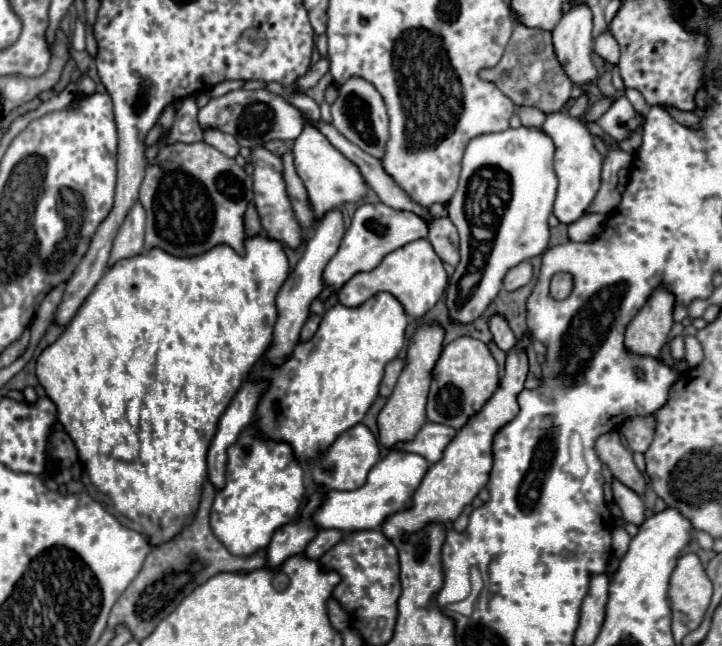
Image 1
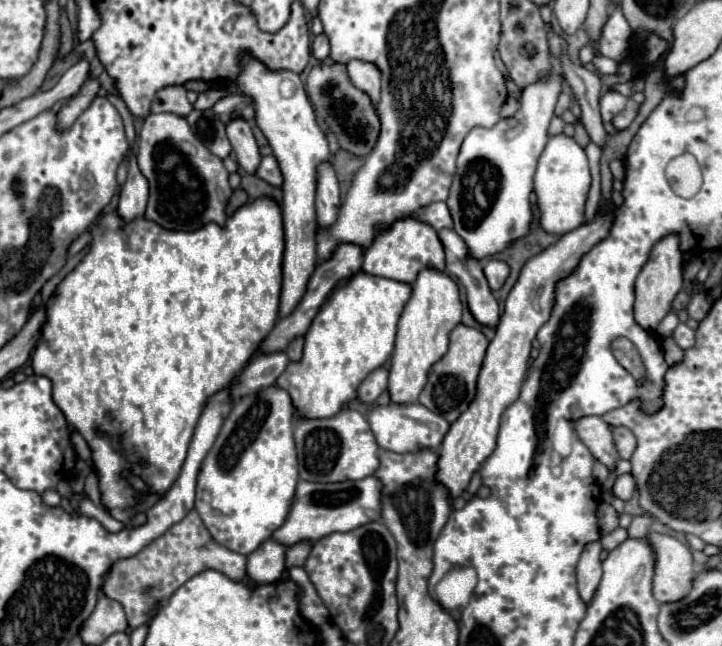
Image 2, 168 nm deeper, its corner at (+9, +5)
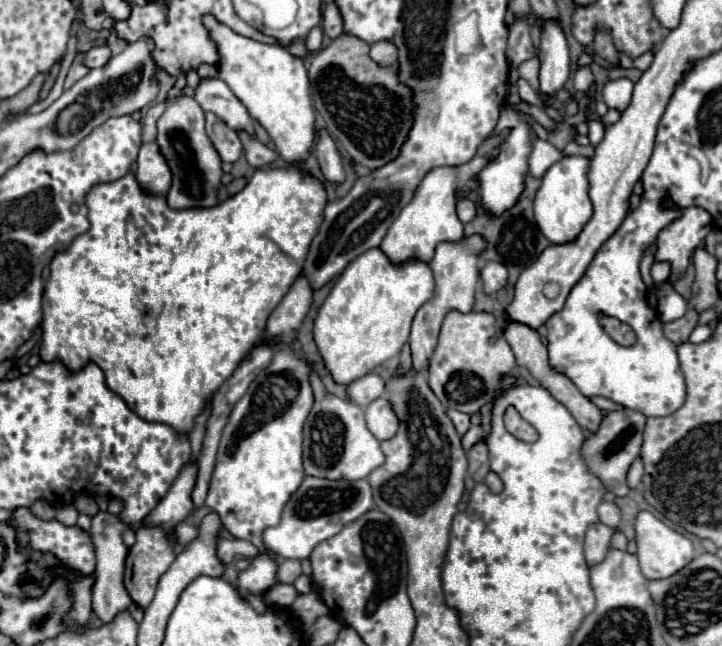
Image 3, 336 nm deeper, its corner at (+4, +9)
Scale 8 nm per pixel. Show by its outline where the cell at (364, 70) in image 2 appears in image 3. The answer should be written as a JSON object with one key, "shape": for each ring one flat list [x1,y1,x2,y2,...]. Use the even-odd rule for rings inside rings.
{"shape":[[374,43,370,47,370,57,376,61,380,67,392,67,396,63,396,47,392,43]]}

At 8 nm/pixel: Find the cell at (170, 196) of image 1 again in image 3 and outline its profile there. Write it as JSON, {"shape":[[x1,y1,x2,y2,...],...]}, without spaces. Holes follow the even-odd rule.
{"shape":[[182,95,156,123,156,143,172,171,172,187,166,193,172,209,206,209,218,205,218,185,222,179,222,159,204,131,204,111,194,97]]}

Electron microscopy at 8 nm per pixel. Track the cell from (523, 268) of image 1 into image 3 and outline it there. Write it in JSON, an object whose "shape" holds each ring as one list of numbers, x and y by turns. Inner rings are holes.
{"shape":[[488,261,482,269,480,269,480,279,484,285,484,293,492,295,498,289,502,289,508,281,508,271,504,267,504,263,496,263,496,261]]}

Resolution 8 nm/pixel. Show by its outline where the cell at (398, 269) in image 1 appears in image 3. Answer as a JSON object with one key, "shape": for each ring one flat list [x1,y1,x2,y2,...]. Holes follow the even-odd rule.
{"shape":[[504,133,498,135,498,137,486,139,480,145,476,157,470,163,462,165,462,167,438,167,438,169,432,169,424,177,424,181,420,183,414,199,402,209,402,213,392,223,392,227,388,229,386,237,380,243,380,251,390,259,390,263,394,263,396,267,404,265,410,259,428,263,432,259,434,249,436,249,438,243,444,243,444,241,458,243,464,237,464,233,462,233,464,227,456,219,454,203,456,203,456,199,464,197,466,191,476,189,476,183,474,183,476,171,480,171,480,167,484,167,496,155,498,145,500,145,502,139,504,139]]}

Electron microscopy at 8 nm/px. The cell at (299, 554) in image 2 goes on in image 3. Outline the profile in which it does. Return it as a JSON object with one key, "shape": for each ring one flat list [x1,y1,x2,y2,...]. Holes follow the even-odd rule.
{"shape":[[284,559,278,567,278,583,292,583,302,573,300,561,296,559]]}

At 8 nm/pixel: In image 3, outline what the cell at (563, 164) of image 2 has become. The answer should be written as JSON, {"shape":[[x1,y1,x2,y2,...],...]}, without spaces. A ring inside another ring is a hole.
{"shape":[[564,155,542,177,542,185,534,199,534,217,540,231,550,243,566,243,568,239,574,239,582,231,584,223,588,223,588,219,592,217,592,203,588,197,588,169,588,157]]}

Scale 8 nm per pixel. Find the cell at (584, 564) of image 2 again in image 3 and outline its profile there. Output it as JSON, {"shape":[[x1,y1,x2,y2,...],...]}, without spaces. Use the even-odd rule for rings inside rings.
{"shape":[[596,523,596,525,588,527,586,543,584,543,584,557,586,557,588,567,594,567,594,565,604,561,608,549,610,549,612,533,614,533,614,529,610,529,602,523]]}

